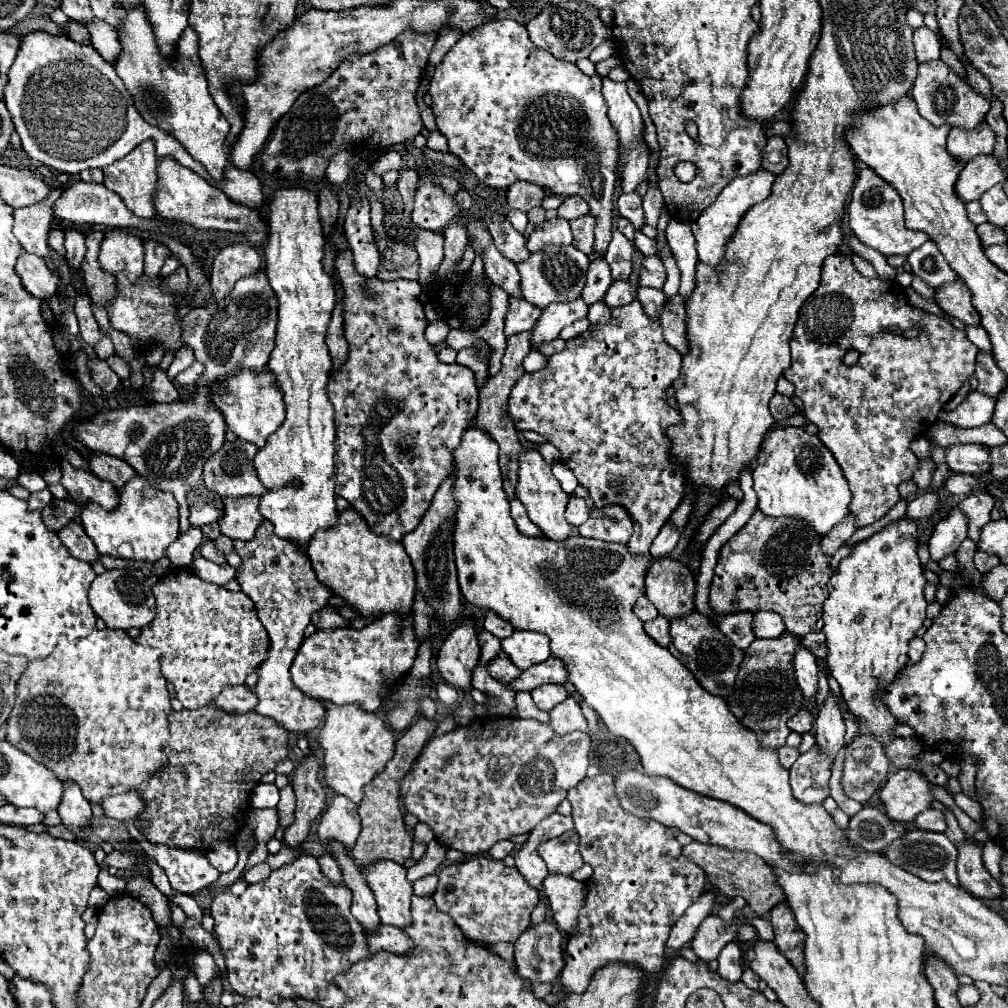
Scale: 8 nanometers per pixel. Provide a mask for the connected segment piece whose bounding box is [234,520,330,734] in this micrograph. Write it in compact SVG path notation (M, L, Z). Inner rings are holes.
M268 520L260 524L254 540L236 540L234 550L244 564L244 568L236 574L236 580L240 582L242 592L254 602L258 618L262 620L270 636L268 656L258 668L260 680L254 688L260 700L256 712L274 718L286 730L304 734L322 722L324 706L318 700L308 698L298 688L294 688L290 678L290 664L296 656L296 650L300 648L300 642L304 640L304 630L310 624L312 614L326 606L330 592L326 592L326 588L318 584L318 578L314 576L308 556L300 552L296 544L278 538L274 534L274 526Z

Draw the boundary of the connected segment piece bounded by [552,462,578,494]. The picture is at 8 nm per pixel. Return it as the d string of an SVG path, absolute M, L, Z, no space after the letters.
M554 462L554 464L552 464L552 474L556 476L556 480L560 482L560 486L562 486L564 492L572 494L572 492L578 488L578 480L576 480L576 476L574 476L574 474L570 472L570 468L566 468L564 464Z

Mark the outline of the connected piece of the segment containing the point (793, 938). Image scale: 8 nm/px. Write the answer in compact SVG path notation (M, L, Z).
M780 902L770 910L770 922L774 928L774 942L778 950L790 960L790 964L798 970L800 976L806 974L806 956L804 956L804 932L796 924L794 912L788 902Z

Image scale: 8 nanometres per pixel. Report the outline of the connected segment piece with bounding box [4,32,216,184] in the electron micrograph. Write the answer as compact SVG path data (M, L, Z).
M30 32L22 38L8 78L10 84L4 90L4 102L12 114L22 146L32 160L56 172L78 176L86 168L114 164L140 142L154 140L158 158L172 156L210 180L210 184L216 184L176 138L150 126L140 116L114 64L106 62L94 46L74 44L68 36Z

